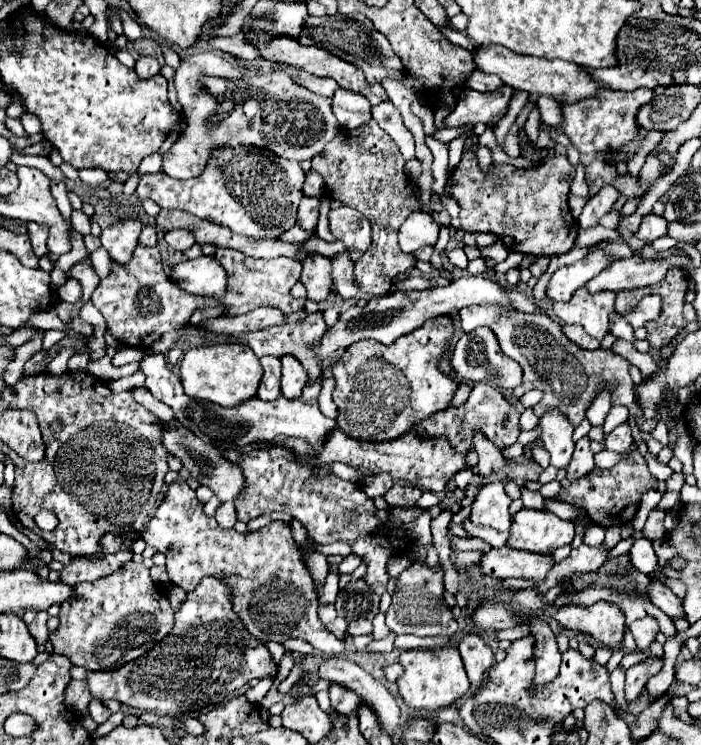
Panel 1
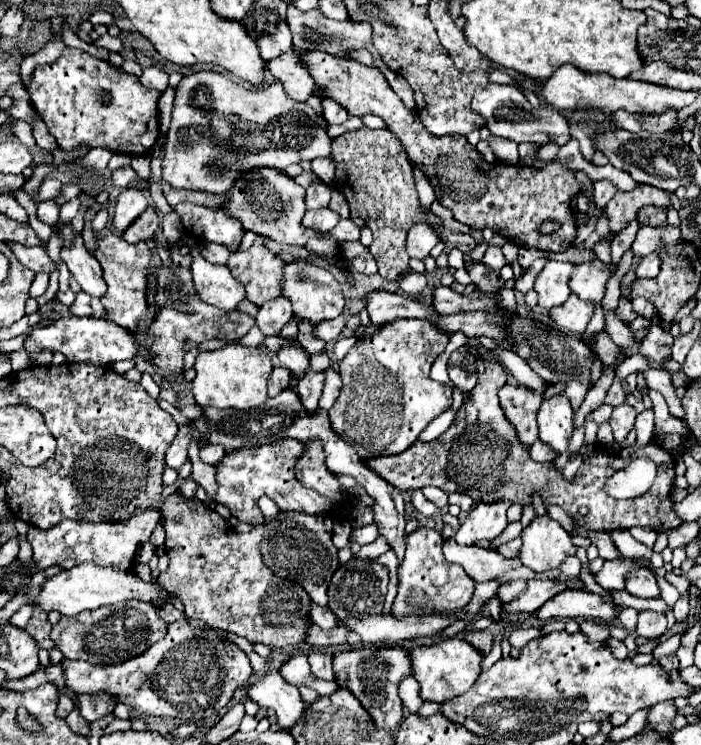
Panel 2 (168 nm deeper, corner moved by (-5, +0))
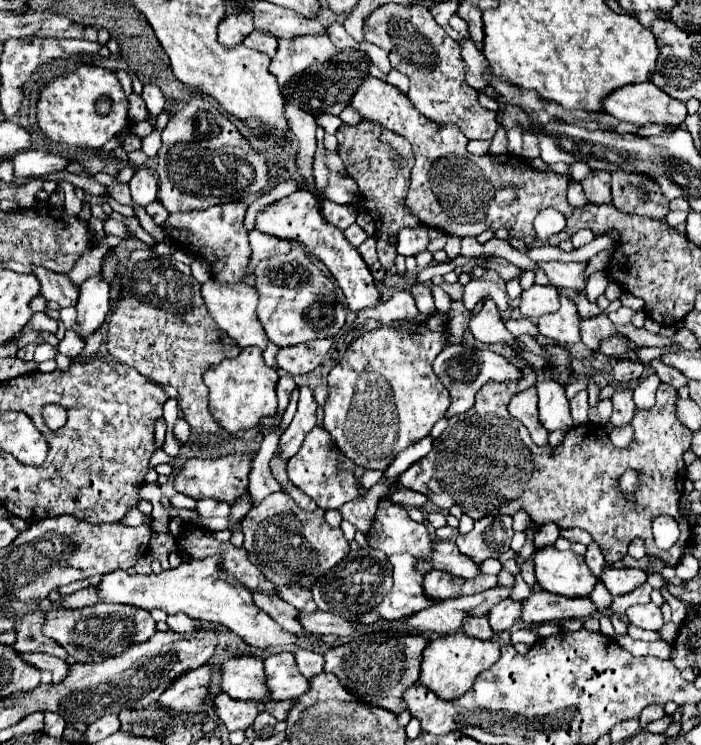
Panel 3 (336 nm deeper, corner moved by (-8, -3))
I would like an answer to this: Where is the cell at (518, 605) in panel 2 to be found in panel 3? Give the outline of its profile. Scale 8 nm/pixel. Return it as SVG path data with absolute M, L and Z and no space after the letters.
M505 599L501 601L499 605L495 605L491 611L489 611L489 623L493 627L495 633L501 633L501 631L507 631L511 629L515 623L521 621L521 601L515 601L515 599Z

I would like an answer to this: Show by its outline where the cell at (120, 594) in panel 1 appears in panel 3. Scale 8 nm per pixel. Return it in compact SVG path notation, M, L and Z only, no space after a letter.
M97 603L93 607L83 609L55 609L47 613L47 621L43 625L43 633L57 641L75 663L101 663L101 659L109 659L131 647L133 643L141 643L151 639L157 633L157 623L151 613L145 609L129 607L129 605L109 605Z

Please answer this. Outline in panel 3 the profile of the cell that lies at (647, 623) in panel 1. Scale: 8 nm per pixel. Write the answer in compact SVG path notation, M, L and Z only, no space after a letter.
M645 603L645 605L633 605L627 609L627 619L635 627L649 629L649 631L659 631L665 621L661 615L661 609L655 603Z

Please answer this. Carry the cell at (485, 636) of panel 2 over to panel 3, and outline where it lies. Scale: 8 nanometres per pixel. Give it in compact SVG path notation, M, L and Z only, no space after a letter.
M467 617L463 625L465 635L481 639L481 641L491 641L493 639L493 629L489 627L487 617Z

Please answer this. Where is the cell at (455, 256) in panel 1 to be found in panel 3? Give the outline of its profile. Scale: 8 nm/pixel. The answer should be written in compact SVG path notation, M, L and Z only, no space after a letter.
M493 299L483 301L483 309L479 315L471 319L469 329L473 337L479 339L481 343L507 343L509 347L515 345L515 337L505 329L503 319Z

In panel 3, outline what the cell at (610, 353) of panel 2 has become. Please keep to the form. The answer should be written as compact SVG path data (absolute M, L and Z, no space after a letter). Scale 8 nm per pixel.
M615 359L615 365L613 365L613 379L617 383L629 383L633 379L639 379L643 373L643 365L641 363L633 363L629 359Z

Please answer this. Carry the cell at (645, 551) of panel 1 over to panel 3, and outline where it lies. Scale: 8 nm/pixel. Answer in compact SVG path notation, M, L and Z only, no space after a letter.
M597 543L589 545L585 561L587 561L587 567L593 571L595 577L601 577L601 571L605 571L605 567L609 567L609 563L605 561L603 551L601 551L601 547L597 547Z

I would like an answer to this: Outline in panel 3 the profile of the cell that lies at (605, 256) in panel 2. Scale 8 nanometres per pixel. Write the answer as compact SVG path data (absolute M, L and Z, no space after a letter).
M597 271L597 273L593 273L591 277L589 277L589 281L587 281L587 299L591 301L591 303L595 303L597 301L597 297L605 291L605 287L607 287L607 275L605 275L605 271Z

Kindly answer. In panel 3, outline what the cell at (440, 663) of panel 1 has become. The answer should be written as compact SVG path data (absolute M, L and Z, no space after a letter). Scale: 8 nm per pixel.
M463 633L435 637L423 651L421 661L421 677L419 683L429 687L437 697L451 701L467 693L479 673L489 669L499 659L499 643L497 641L477 641Z

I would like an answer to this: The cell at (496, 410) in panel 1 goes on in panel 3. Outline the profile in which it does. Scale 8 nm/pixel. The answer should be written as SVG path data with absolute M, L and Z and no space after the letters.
M529 387L529 389L513 395L513 399L509 401L509 413L531 431L531 439L537 445L547 443L549 433L543 429L543 425L537 419L537 391L535 391L535 387Z

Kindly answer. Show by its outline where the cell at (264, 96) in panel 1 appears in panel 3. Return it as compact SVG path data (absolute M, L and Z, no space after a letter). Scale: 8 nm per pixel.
M195 95L167 123L161 133L163 145L157 153L159 165L159 201L169 213L207 209L229 203L247 193L261 191L269 179L269 159L251 149L241 131L225 117L213 97Z

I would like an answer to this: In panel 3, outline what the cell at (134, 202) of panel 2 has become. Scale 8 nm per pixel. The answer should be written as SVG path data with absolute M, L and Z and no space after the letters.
M141 167L135 171L133 179L129 181L133 203L139 207L147 207L157 199L157 177L149 167Z

